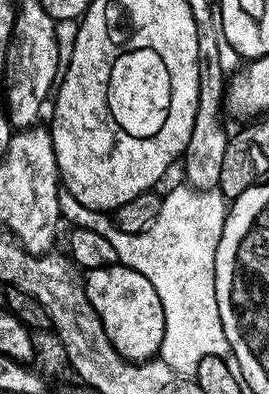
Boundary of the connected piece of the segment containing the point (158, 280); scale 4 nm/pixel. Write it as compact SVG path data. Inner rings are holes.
M188 185L171 188L164 192L159 217L143 233L123 233L106 212L79 205L64 189L59 193L59 209L66 224L103 233L115 245L117 263L143 273L155 285L165 314L160 362L171 365L181 375L193 377L203 357L230 354L227 333L223 333L223 321L219 321L219 305L215 301L215 253L227 214L227 200L220 190L200 191Z

